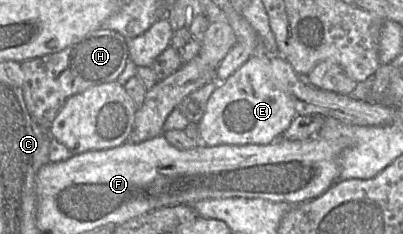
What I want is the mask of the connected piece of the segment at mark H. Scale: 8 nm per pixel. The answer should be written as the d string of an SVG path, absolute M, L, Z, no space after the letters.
M98 28L63 50L21 62L24 74L23 94L31 116L49 127L65 101L89 87L115 81L129 58L126 38L117 31Z

